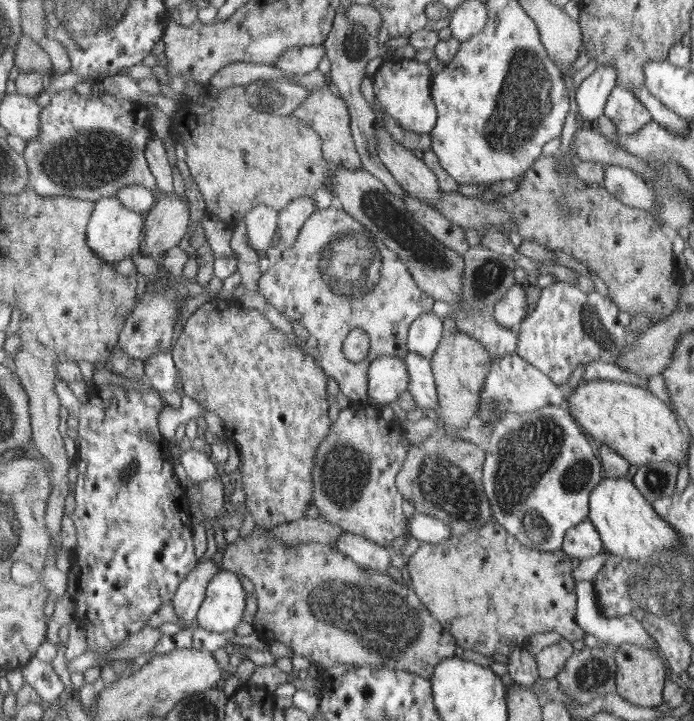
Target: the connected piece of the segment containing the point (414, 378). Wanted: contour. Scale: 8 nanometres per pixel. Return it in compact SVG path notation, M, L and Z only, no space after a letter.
M411 352L405 356L407 372L409 372L409 388L407 391L420 408L440 410L440 396L432 367L432 362L422 354Z

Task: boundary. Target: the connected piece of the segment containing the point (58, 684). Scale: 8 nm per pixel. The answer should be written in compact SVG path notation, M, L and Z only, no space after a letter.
M34 657L25 667L22 674L24 681L36 690L38 696L51 704L66 691L59 674L53 670L49 662Z

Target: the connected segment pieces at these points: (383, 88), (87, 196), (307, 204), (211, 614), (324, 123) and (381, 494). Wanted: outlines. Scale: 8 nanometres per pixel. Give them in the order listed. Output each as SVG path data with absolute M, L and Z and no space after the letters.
M394 58L384 60L372 77L374 94L382 107L393 115L403 128L430 134L438 121L438 107L431 92L433 76L427 63L415 59L403 62L394 62Z
M74 90L60 91L59 93L52 94L50 102L41 111L41 126L40 133L37 138L30 140L26 145L23 156L29 165L29 189L35 193L45 197L67 196L76 197L77 199L91 200L97 204L101 199L115 197L121 189L132 185L142 185L149 188L151 191L156 192L157 180L153 176L153 172L149 170L149 162L146 158L147 148L150 139L154 136L153 128L149 125L150 112L147 110L143 102L137 102L133 99L120 99L107 92L104 92L98 98L87 97L82 98Z
M300 197L280 211L278 230L281 233L279 244L282 250L291 249L301 235L301 228L318 209L315 198Z
M221 571L208 586L197 625L211 633L235 631L247 606L247 594L237 573Z
M326 86L325 88L314 88L309 90L309 94L303 103L293 111L292 118L305 122L312 131L317 132L323 139L323 154L326 160L336 168L362 169L362 158L355 144L352 133L352 116L347 106L346 100L340 95L335 96Z
M371 403L369 406L355 406L340 411L329 436L318 448L314 466L314 498L309 504L317 506L321 514L319 518L342 526L345 531L364 536L377 544L390 546L395 538L408 532L408 503L403 493L398 490L397 478L411 447L412 444L409 444L403 434L401 420L394 417L386 422L380 406Z

